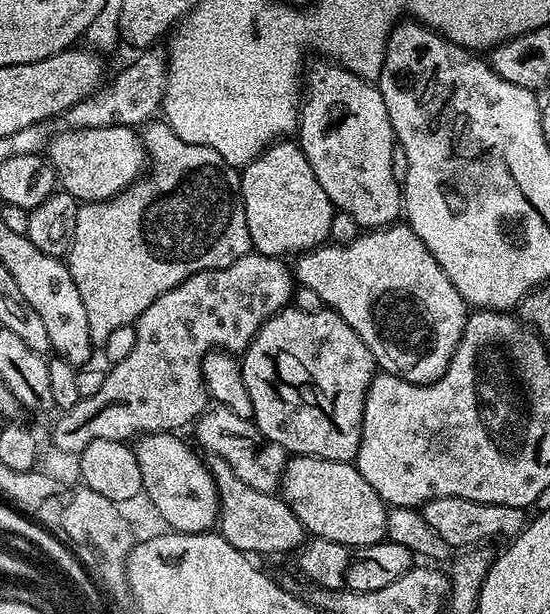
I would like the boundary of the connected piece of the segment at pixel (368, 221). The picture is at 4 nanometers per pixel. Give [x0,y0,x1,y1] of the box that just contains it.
[295,60,403,231]

